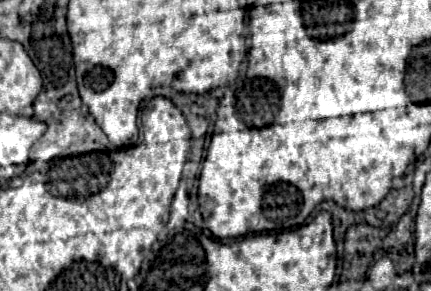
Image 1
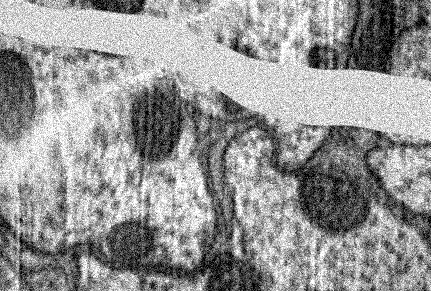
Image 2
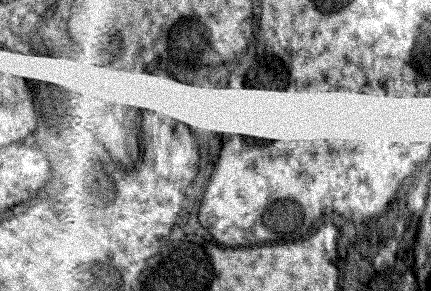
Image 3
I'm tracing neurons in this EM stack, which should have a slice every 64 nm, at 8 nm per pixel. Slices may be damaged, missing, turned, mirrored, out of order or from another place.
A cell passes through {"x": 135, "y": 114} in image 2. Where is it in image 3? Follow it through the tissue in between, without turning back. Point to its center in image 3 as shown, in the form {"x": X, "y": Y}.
{"x": 353, "y": 58}

